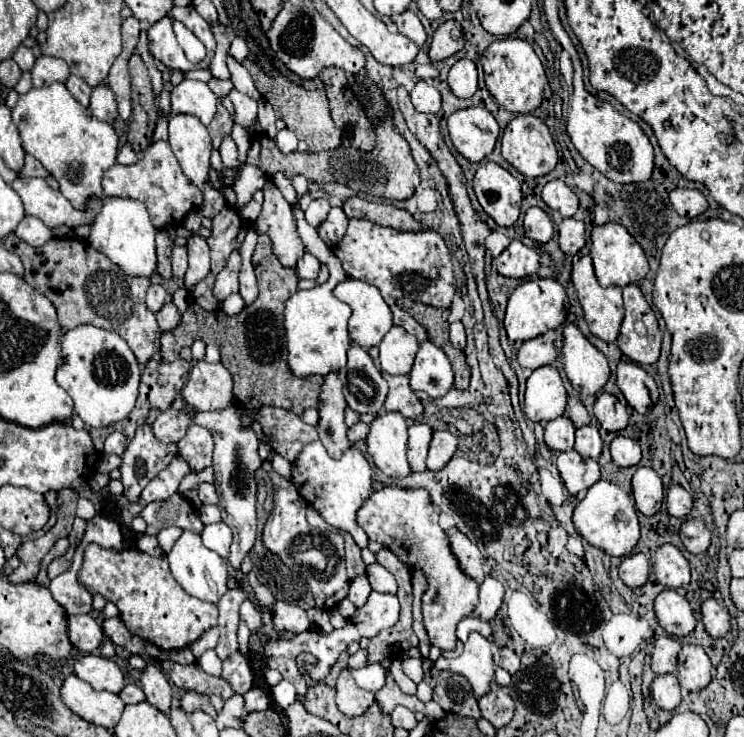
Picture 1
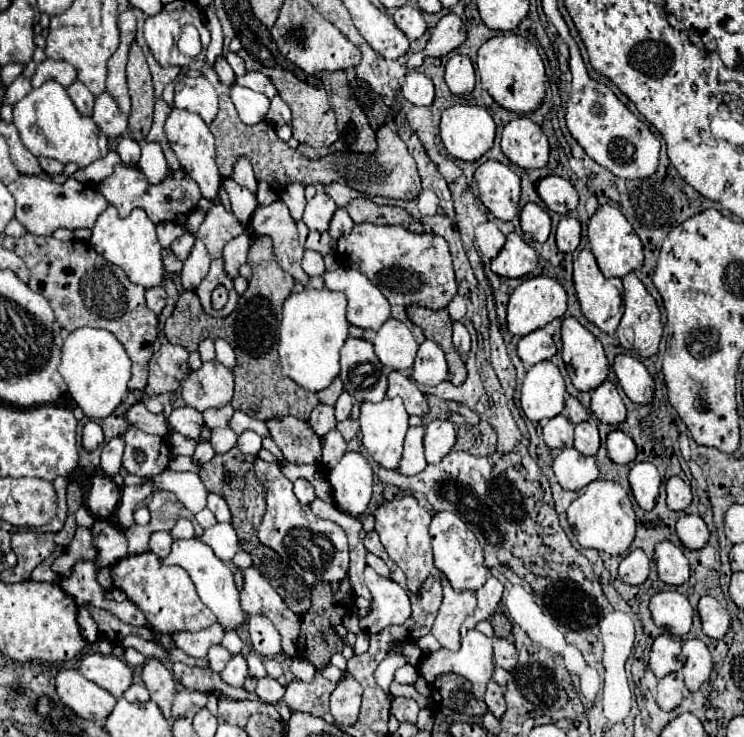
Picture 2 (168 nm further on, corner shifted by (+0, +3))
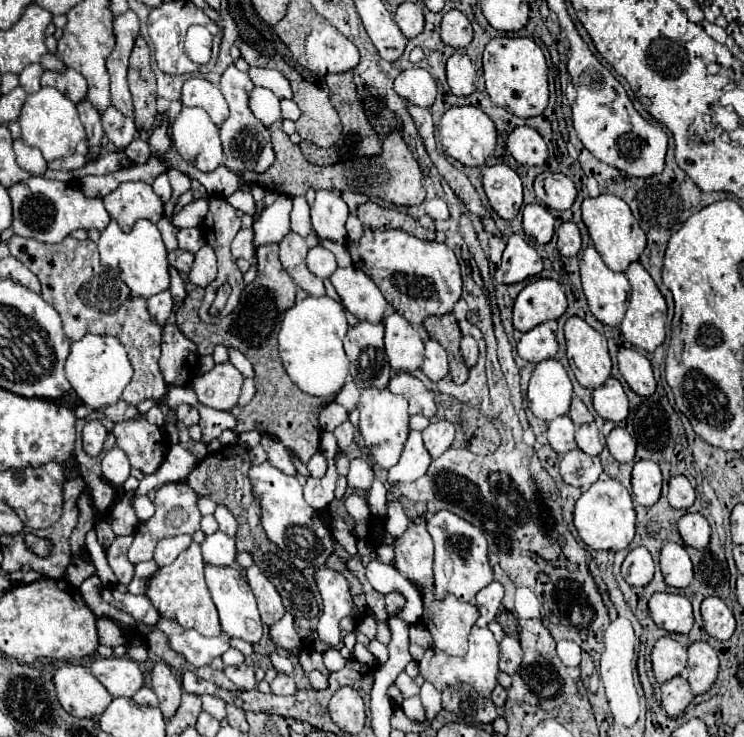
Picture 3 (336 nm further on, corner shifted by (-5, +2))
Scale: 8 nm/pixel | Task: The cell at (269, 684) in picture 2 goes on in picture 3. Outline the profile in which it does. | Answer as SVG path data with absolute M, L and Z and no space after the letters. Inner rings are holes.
M278 674L278 676L274 678L274 682L270 684L270 688L272 688L274 694L290 696L290 694L296 692L296 682L294 682L294 678L288 676L288 674Z

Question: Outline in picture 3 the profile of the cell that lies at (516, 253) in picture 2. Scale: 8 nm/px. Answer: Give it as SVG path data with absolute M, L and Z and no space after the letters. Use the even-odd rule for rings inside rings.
M512 234L508 238L502 264L498 266L494 278L498 284L516 284L542 272L542 258L536 248L530 246L522 236Z

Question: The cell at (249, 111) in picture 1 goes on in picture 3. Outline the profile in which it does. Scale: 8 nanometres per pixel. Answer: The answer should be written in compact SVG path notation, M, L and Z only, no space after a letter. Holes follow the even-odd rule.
M254 88L250 94L250 108L254 116L264 122L266 126L272 126L276 120L282 120L280 112L280 100L266 88Z

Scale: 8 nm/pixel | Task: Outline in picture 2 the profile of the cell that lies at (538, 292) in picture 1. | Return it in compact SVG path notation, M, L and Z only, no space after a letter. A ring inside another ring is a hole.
M531 277L525 279L509 297L507 305L506 321L509 325L509 333L515 337L523 337L533 333L535 329L545 327L553 319L561 319L567 311L567 293L563 285L553 277Z

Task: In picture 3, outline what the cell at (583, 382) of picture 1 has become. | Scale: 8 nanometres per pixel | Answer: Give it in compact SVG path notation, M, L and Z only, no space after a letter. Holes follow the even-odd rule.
M578 316L566 320L564 336L576 380L590 390L602 386L612 370L606 338Z

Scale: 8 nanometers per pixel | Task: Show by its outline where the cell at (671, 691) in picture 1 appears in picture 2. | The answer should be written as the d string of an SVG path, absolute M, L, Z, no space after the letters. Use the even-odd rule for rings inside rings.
M671 673L663 679L659 679L659 685L657 685L657 705L663 709L663 711L673 711L681 699L683 699L683 679L681 675L677 673Z

